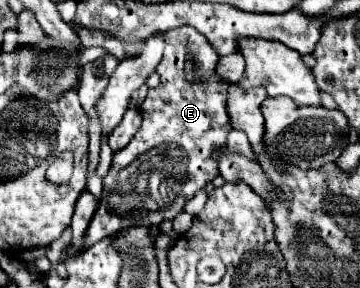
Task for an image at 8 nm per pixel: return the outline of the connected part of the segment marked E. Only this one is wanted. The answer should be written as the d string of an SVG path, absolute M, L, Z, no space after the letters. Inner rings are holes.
M192 26L172 28L160 34L166 40L164 56L156 66L160 84L148 90L140 108L144 118L140 130L126 148L112 156L112 168L104 178L102 200L88 228L88 236L84 236L86 248L128 225L151 226L159 225L164 219L173 220L186 200L218 176L218 164L212 160L212 154L216 146L226 144L230 132L226 112L230 82L216 74L218 54ZM186 48L190 48L194 60L194 78L198 84L192 84L184 74L184 62L188 60Z

